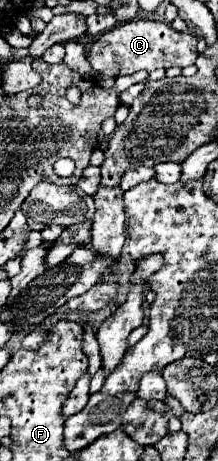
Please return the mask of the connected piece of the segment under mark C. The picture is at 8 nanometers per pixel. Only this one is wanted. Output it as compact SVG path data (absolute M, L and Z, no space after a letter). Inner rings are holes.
M133 18L123 26L115 26L115 30L105 32L97 40L89 44L91 48L85 52L91 68L101 76L123 76L135 74L139 70L153 72L155 68L171 68L171 66L191 66L197 58L197 38L193 34L183 34L173 30L171 26L149 20L149 18Z

